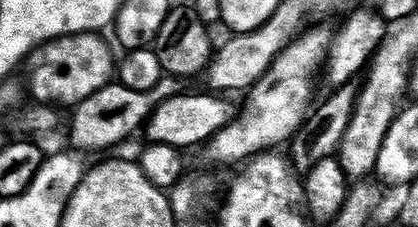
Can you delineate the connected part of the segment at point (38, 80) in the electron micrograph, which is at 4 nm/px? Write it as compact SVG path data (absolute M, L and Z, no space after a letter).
M95 32L67 34L63 38L57 38L54 42L46 43L39 56L39 63L36 64L31 78L29 77L29 94L32 99L47 102L43 104L68 108L80 106L101 88L112 85L117 74L117 60L115 62L103 36Z

